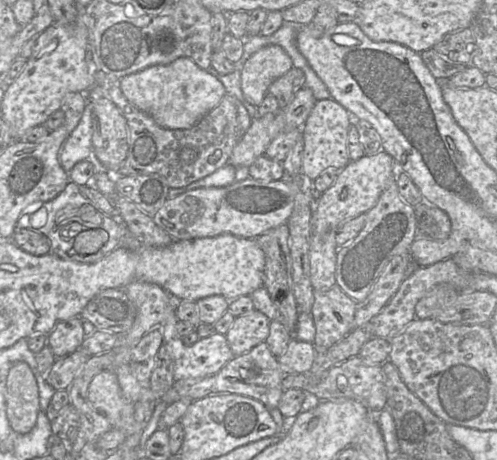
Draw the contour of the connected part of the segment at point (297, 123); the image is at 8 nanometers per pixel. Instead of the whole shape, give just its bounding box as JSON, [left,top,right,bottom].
[228,86,316,168]

